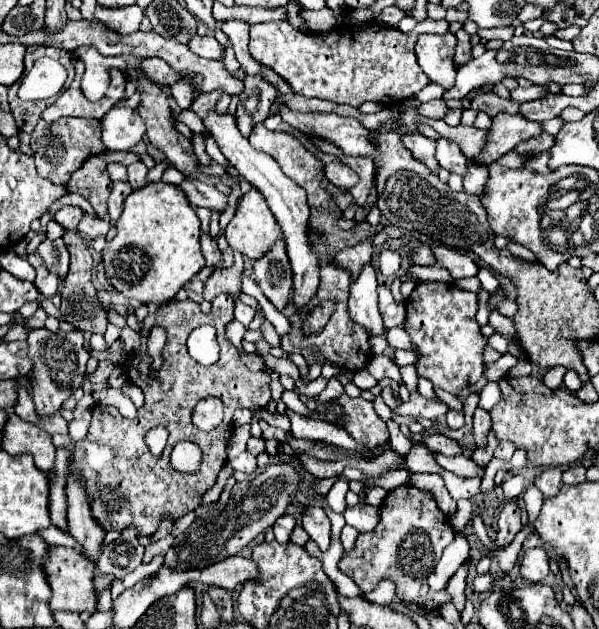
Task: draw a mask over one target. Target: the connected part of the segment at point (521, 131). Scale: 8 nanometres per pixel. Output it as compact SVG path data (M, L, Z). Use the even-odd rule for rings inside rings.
M500 114L492 118L492 126L488 128L484 148L470 160L480 166L490 166L500 156L510 152L518 142L538 134L542 134L538 122L530 122L520 114Z

